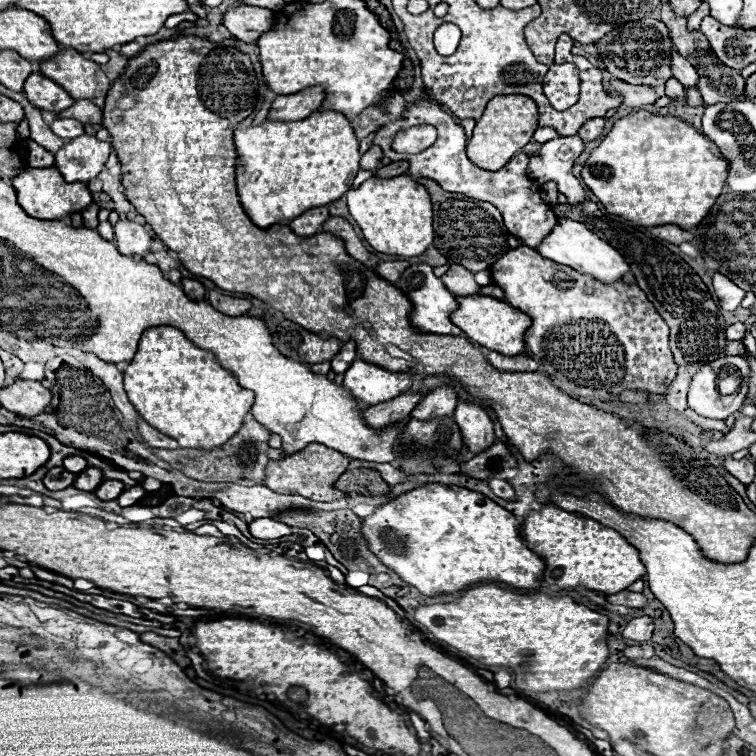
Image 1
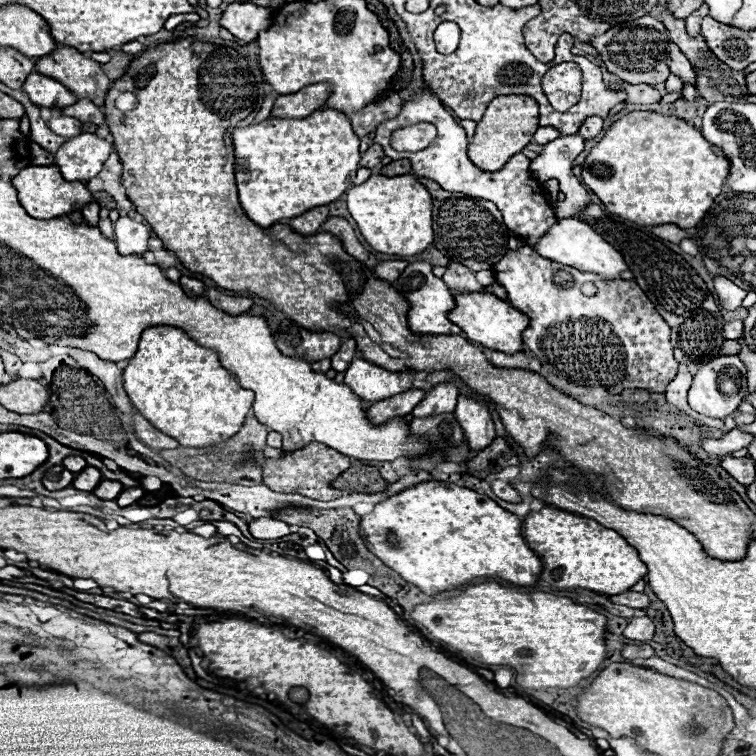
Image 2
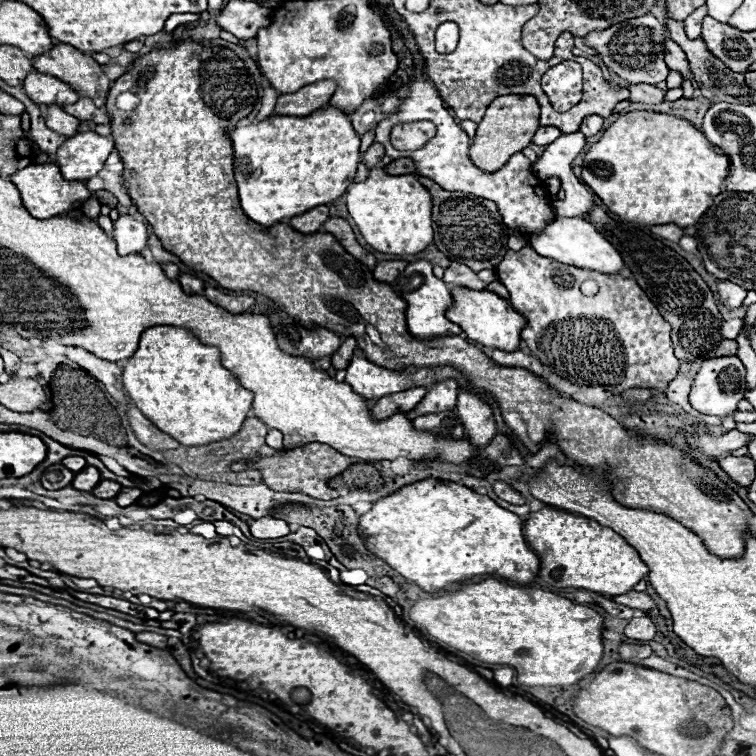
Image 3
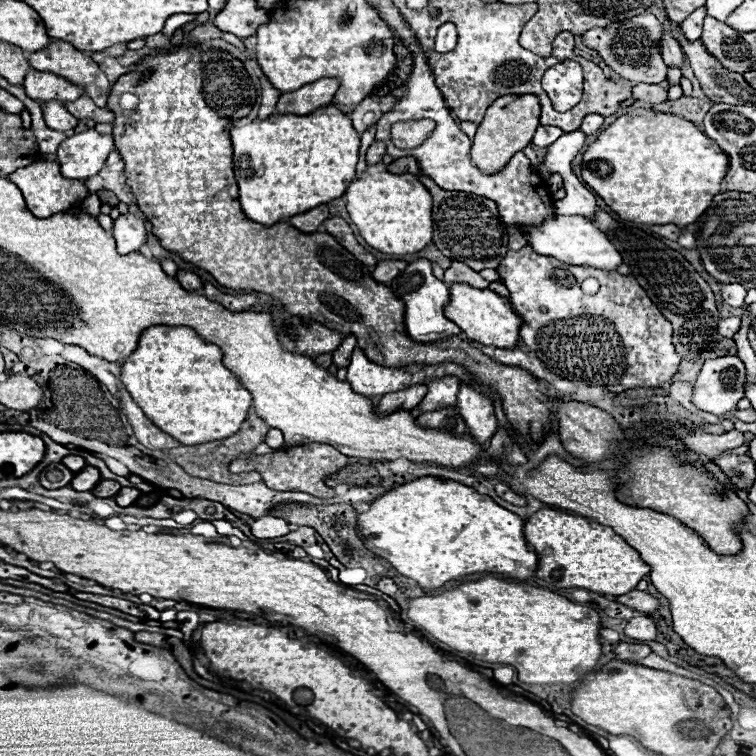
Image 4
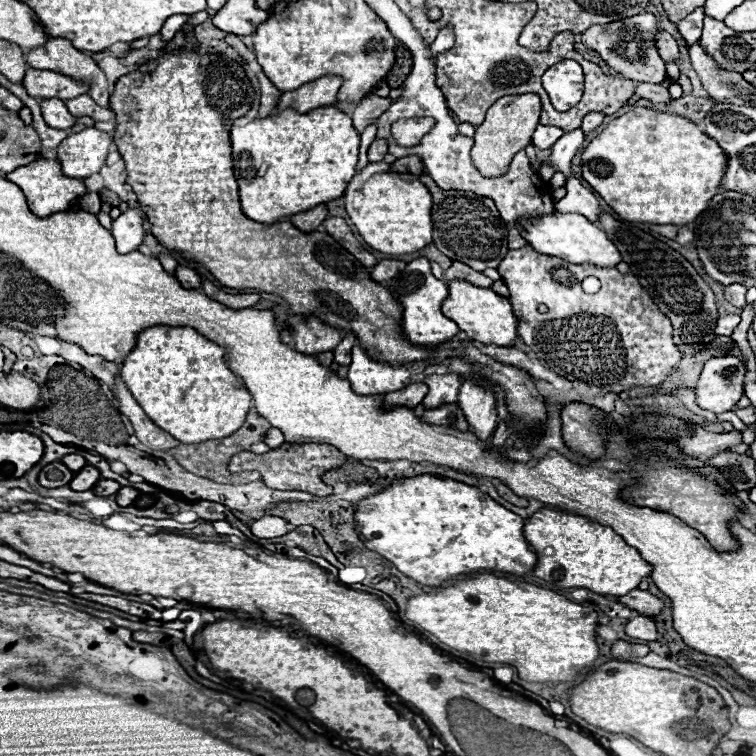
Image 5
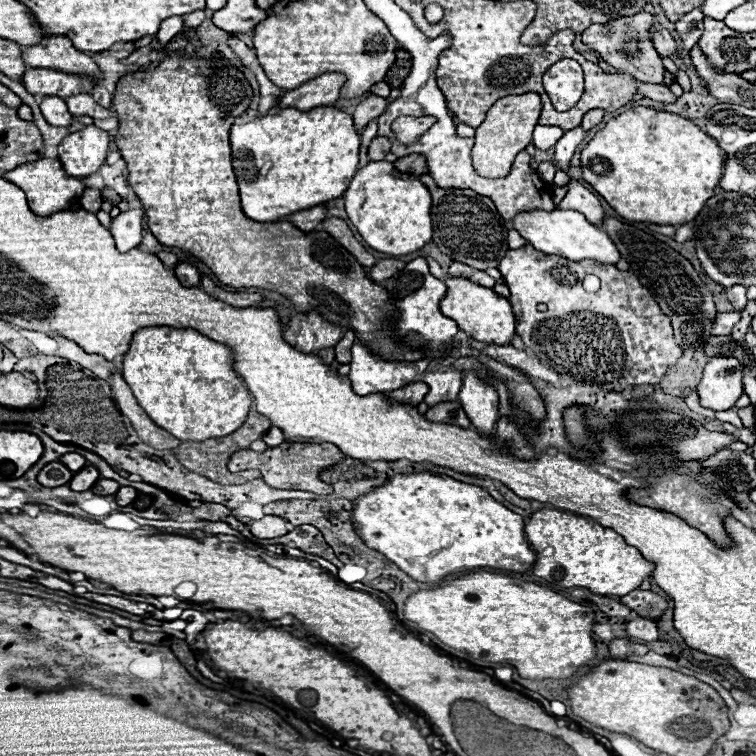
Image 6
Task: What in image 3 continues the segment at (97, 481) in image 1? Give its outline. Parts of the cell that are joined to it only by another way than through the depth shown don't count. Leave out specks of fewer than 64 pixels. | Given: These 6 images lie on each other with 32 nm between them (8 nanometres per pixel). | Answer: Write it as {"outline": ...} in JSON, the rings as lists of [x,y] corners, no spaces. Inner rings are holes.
{"outline":[[[86,466],[80,472],[76,472],[76,476],[72,480],[72,488],[82,490],[82,492],[90,492],[98,482],[100,482],[100,472],[94,466]]]}

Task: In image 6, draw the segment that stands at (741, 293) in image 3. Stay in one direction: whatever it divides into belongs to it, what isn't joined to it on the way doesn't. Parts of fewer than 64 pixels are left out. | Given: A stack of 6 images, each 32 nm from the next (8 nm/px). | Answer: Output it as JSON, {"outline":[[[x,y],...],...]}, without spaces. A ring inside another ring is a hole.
{"outline":[[[736,284],[736,286],[728,288],[726,296],[732,302],[734,310],[744,310],[744,306],[746,306],[746,288],[742,284]]]}

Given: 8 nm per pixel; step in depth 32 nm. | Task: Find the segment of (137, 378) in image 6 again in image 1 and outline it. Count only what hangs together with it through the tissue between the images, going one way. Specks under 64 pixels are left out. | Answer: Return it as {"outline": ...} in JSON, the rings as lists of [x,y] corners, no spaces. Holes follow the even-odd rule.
{"outline":[[[172,326],[148,328],[148,330],[142,334],[140,344],[138,344],[138,352],[136,352],[136,356],[130,360],[130,366],[124,370],[124,390],[126,390],[128,398],[130,398],[130,402],[134,404],[134,408],[138,410],[138,414],[140,414],[150,426],[154,426],[154,428],[160,430],[162,434],[166,434],[166,436],[178,440],[178,444],[180,444],[182,448],[198,448],[198,450],[216,448],[216,446],[224,444],[228,438],[232,438],[232,436],[240,430],[240,426],[244,424],[244,418],[246,418],[246,414],[250,412],[250,408],[252,408],[252,404],[254,404],[254,392],[252,392],[252,390],[242,388],[242,386],[238,384],[238,380],[234,378],[234,374],[232,374],[230,370],[224,370],[224,368],[216,362],[216,356],[214,356],[212,352],[208,352],[208,350],[204,350],[204,348],[198,348],[194,342],[190,342],[190,340],[184,336],[184,332],[180,332],[178,328],[172,328]]]}

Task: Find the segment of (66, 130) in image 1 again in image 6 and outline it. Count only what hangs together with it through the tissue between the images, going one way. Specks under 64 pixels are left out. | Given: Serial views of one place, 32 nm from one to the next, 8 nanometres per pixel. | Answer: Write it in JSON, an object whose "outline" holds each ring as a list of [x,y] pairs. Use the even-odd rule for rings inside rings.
{"outline":[[[44,96],[40,100],[40,110],[42,110],[44,118],[48,120],[48,124],[52,124],[52,126],[64,126],[66,128],[72,122],[72,114],[68,114],[66,102],[62,98]]]}

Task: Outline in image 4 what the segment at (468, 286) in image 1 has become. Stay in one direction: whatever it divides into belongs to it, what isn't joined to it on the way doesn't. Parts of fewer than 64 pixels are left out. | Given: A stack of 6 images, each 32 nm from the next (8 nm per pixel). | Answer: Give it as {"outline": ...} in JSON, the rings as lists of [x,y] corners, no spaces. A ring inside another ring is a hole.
{"outline":[[[452,262],[452,266],[444,272],[444,282],[446,284],[464,282],[464,284],[470,284],[470,286],[476,286],[476,288],[488,288],[490,286],[490,280],[482,278],[478,272],[464,266],[462,262]]]}

